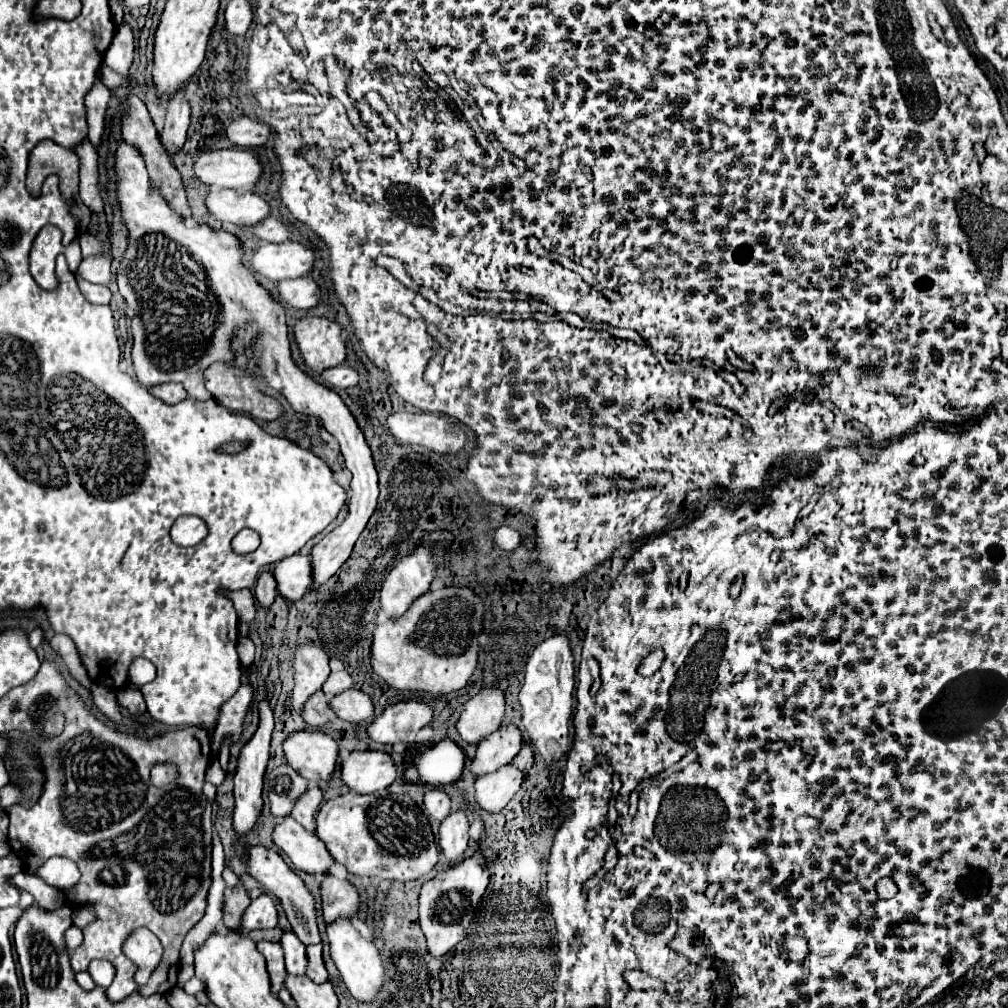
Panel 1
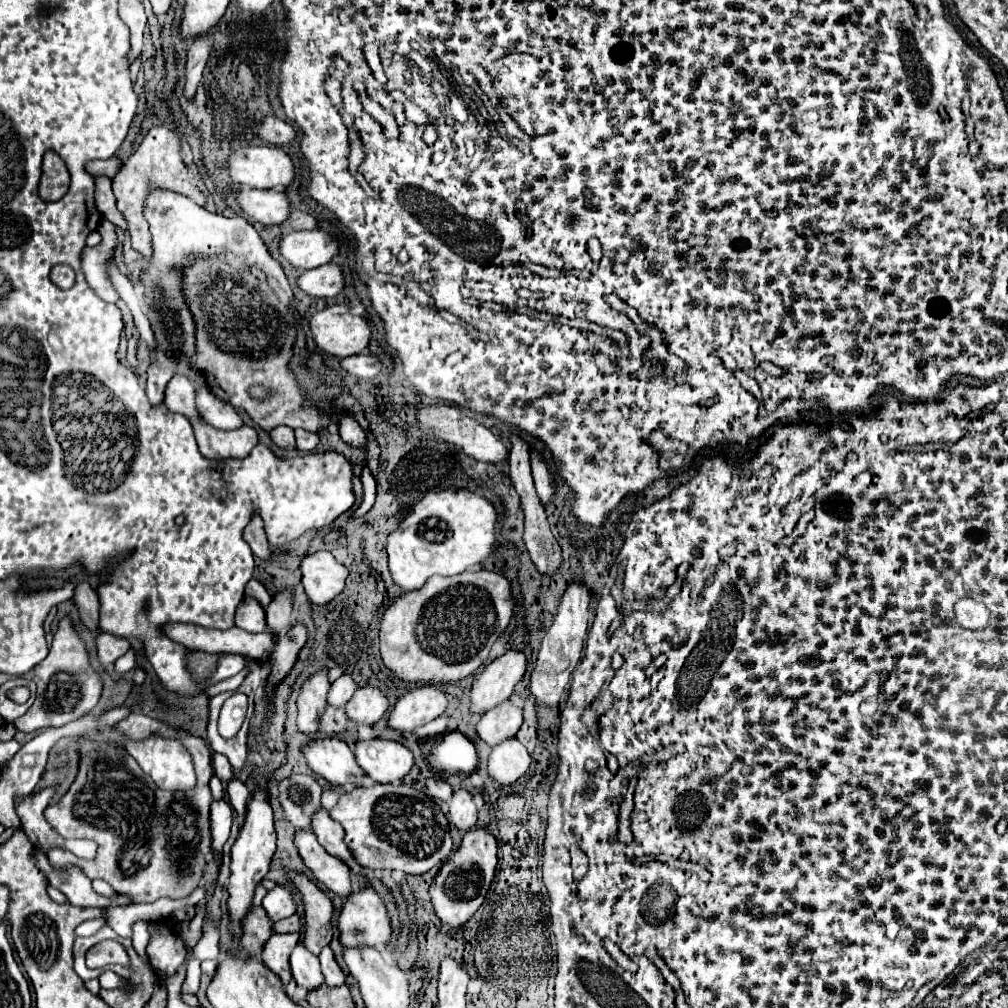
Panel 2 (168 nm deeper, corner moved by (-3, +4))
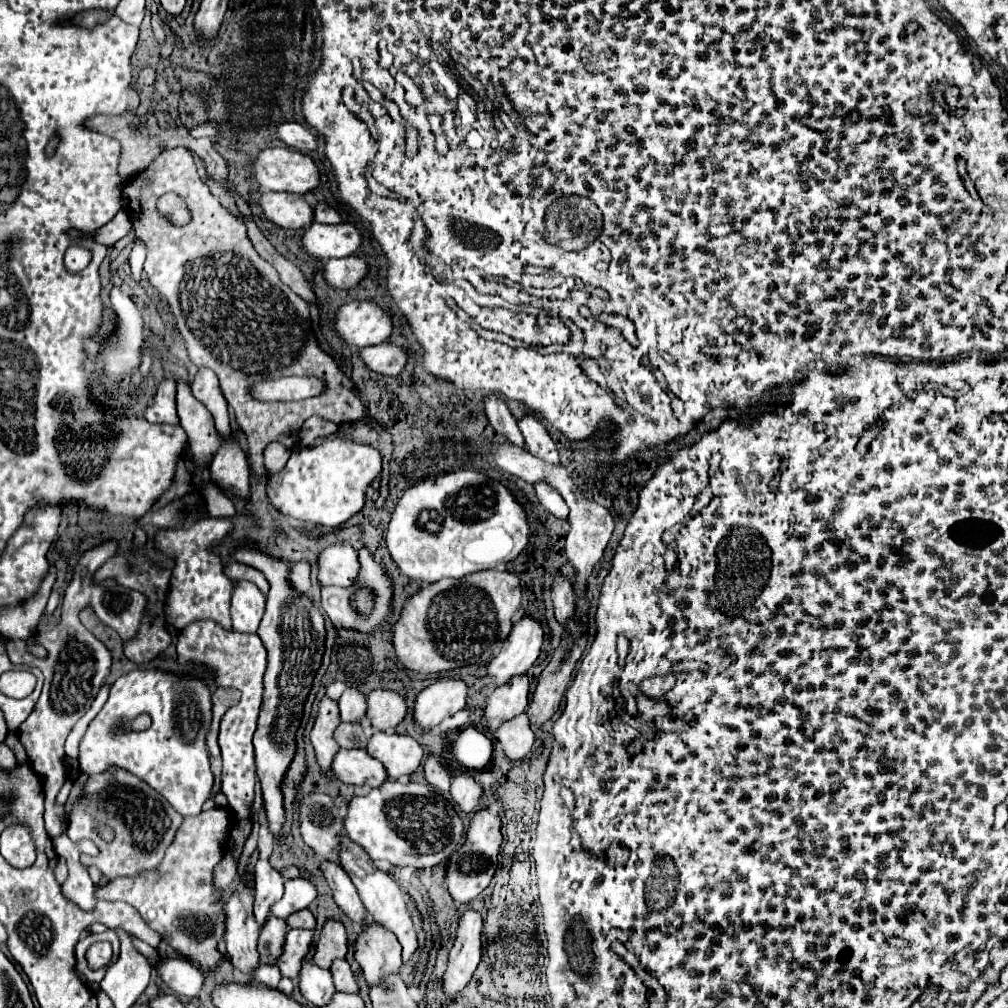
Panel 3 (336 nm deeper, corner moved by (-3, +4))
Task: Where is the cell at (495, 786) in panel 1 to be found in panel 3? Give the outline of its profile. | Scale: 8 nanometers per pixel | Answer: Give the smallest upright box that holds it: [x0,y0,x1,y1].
[494,714,534,762]

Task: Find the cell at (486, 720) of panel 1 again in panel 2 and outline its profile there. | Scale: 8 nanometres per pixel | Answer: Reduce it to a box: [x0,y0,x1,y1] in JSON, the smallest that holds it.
[470,650,528,714]

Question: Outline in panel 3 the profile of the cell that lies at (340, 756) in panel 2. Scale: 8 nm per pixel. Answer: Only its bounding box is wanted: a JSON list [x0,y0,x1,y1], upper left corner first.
[330,748,386,788]

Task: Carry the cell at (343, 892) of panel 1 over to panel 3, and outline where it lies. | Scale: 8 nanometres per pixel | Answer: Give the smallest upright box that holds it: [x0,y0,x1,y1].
[354,922,402,984]

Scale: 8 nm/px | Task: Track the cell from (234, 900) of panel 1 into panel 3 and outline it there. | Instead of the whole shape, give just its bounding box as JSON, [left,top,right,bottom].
[258,916,286,964]

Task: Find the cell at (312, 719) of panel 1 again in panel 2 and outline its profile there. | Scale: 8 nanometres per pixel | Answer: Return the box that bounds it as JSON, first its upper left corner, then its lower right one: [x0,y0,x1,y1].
[320,706,350,736]

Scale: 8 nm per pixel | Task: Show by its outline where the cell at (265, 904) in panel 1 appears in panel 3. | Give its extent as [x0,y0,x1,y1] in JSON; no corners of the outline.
[272,878,316,918]

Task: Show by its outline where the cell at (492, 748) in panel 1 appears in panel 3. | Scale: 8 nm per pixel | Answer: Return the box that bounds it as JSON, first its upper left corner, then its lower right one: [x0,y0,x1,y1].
[484,676,528,726]

